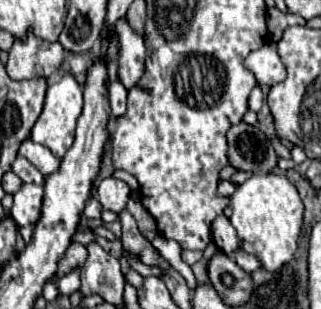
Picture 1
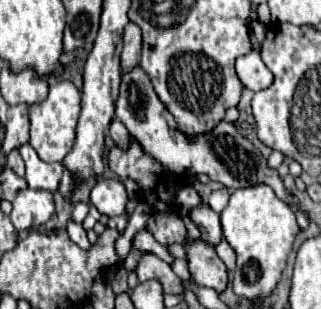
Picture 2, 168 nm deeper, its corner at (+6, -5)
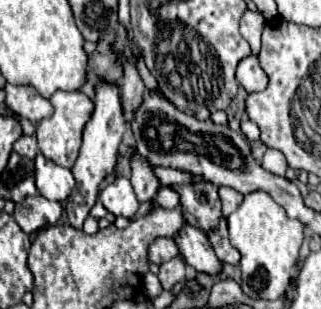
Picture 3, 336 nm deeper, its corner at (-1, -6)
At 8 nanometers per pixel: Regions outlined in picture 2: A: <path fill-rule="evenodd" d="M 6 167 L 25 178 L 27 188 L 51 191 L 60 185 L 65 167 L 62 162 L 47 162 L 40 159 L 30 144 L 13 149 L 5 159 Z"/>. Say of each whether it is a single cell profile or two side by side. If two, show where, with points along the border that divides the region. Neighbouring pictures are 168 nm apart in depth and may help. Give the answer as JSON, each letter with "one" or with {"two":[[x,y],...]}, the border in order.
{"A":{"two":[[19,149],[18,152],[24,164],[25,177]]}}

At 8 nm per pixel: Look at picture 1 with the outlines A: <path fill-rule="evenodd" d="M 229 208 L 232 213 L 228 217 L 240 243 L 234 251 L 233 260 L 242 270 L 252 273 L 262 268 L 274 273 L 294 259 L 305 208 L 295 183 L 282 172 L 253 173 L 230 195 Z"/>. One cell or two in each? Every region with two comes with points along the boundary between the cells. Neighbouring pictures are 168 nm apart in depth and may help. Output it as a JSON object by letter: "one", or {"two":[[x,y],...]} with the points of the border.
{"A":{"two":[[240,245],[247,253],[251,253],[257,259],[261,267]]}}

